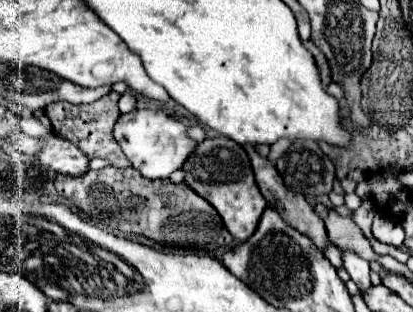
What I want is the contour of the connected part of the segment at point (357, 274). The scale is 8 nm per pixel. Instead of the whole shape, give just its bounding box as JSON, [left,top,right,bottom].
[341,249,371,293]

